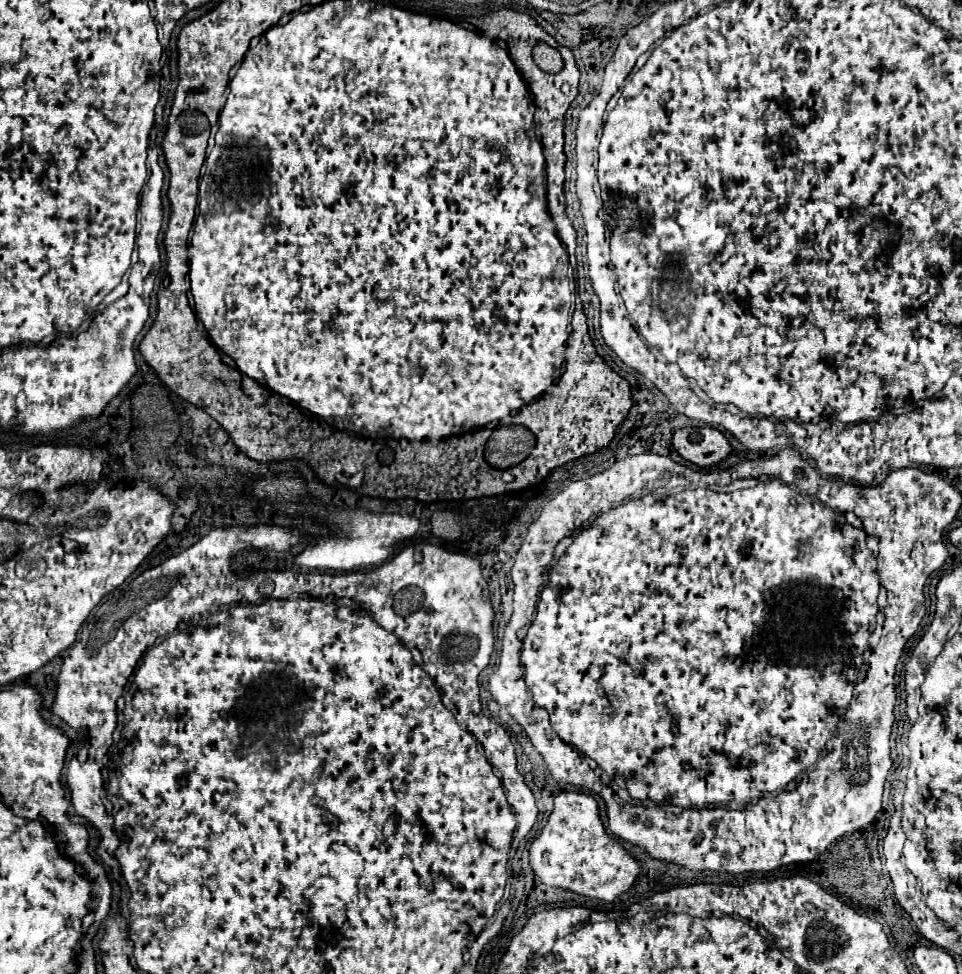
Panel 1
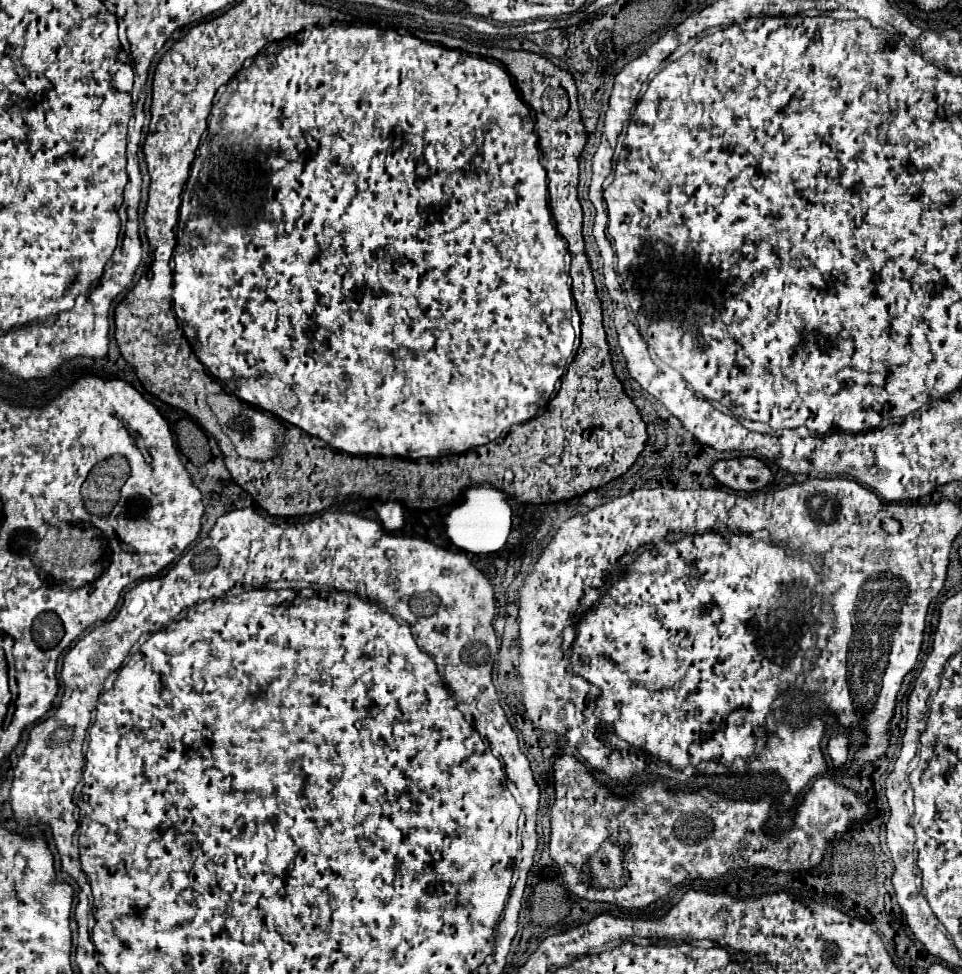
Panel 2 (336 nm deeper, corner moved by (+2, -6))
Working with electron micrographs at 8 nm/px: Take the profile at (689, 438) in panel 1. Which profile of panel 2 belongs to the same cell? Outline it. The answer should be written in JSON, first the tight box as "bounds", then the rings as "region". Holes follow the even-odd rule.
{"bounds":[711,456,771,490],"region":[[[739,456],[729,460],[717,460],[711,466],[711,474],[733,490],[759,490],[771,482],[771,470],[755,456]]]}

